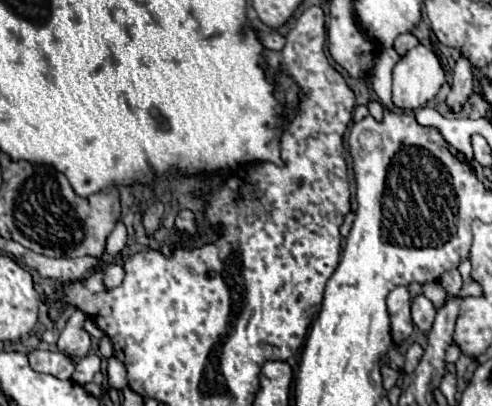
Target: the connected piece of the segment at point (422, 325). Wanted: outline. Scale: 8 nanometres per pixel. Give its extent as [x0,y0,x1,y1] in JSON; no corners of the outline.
[412,295,434,333]

